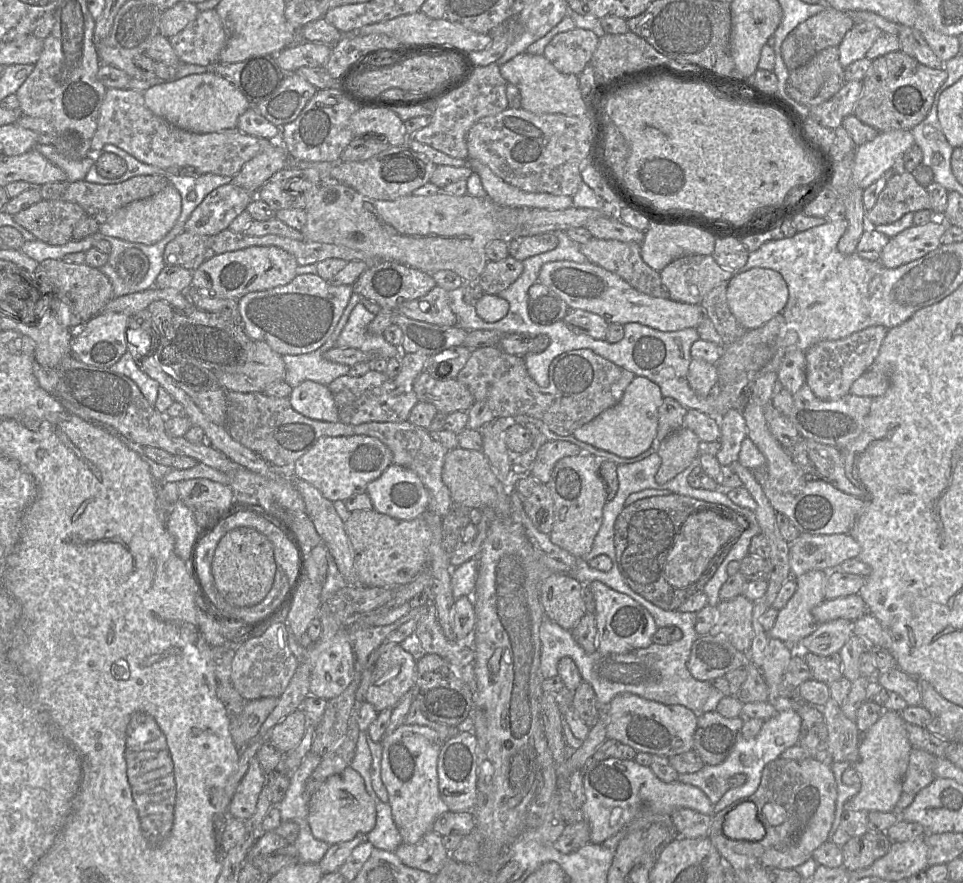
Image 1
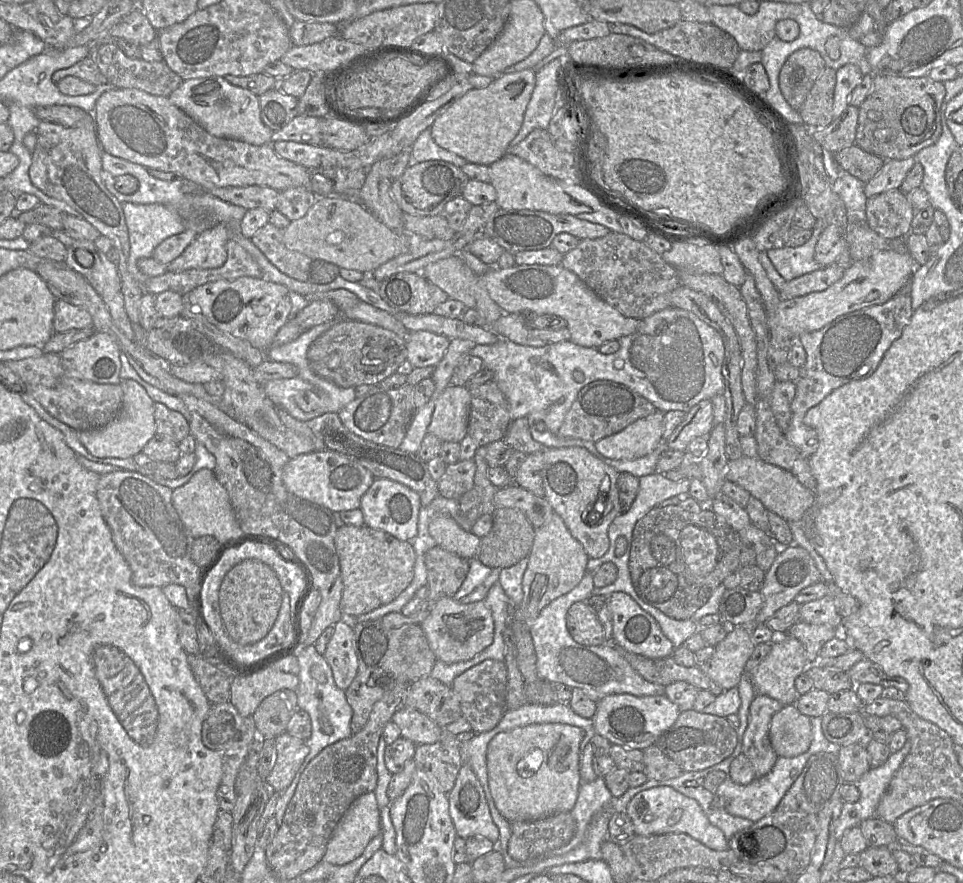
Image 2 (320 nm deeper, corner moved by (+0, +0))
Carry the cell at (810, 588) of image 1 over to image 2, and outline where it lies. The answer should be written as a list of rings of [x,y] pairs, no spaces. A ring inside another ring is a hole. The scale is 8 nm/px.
[[[786,633],[777,635],[769,654],[748,675],[757,693],[776,699],[785,706],[795,704],[800,696],[795,680],[809,665],[802,643]]]

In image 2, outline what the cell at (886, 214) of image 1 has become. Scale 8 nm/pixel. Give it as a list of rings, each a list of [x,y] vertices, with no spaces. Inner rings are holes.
[[[900,189],[883,192],[866,201],[867,224],[887,240],[904,238],[911,232],[915,211],[908,195]]]

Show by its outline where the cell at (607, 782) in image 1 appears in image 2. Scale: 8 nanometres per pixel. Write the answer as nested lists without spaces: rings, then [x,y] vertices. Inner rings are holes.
[[[658,786],[640,791],[629,801],[625,813],[633,823],[635,835],[684,833],[712,850],[725,851],[729,849],[728,840],[723,832],[710,823],[698,802],[672,787]]]

